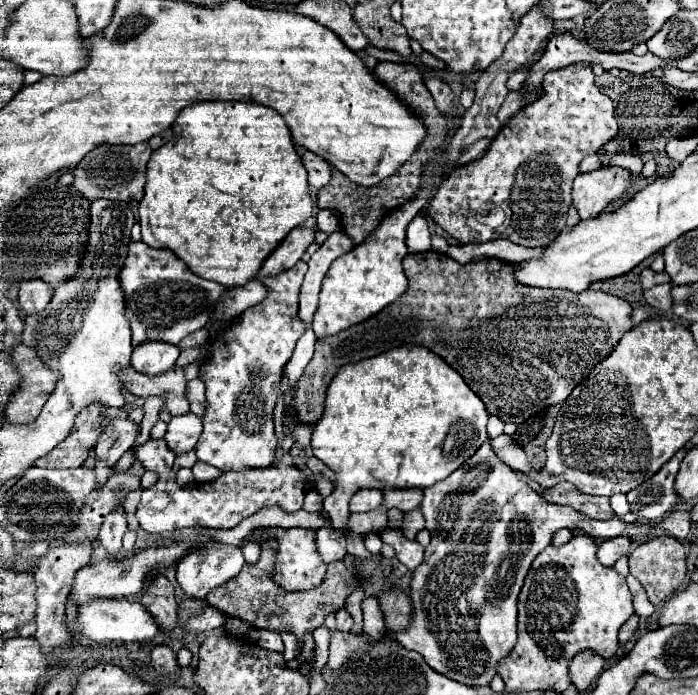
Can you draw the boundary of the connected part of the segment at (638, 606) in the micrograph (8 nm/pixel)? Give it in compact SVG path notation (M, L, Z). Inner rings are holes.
M628 575L626 581L628 581L630 593L632 593L632 597L634 597L634 613L640 615L640 617L650 617L650 615L656 611L656 607L648 601L644 587L642 587L632 575Z

